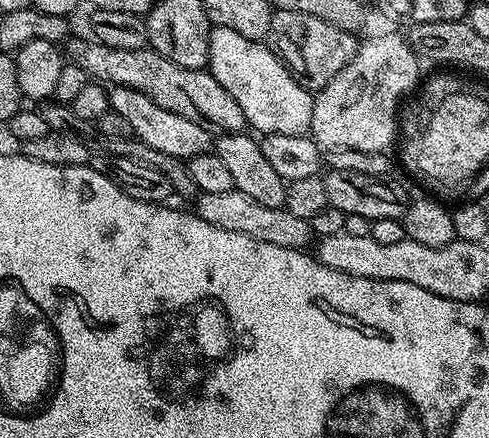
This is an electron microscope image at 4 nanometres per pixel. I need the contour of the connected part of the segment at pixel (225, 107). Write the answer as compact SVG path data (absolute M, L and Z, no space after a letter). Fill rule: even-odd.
M71 37L66 40L65 55L68 60L77 60L92 80L111 87L137 89L137 93L145 93L153 105L161 105L161 109L169 109L169 113L197 121L208 129L219 133L239 133L247 127L241 105L237 105L237 101L233 101L233 97L221 89L210 70L185 69L185 65L177 65L169 61L169 57L161 57L161 53L151 50L150 46L141 49L113 49L104 43L88 41L84 47L79 47L78 41Z

